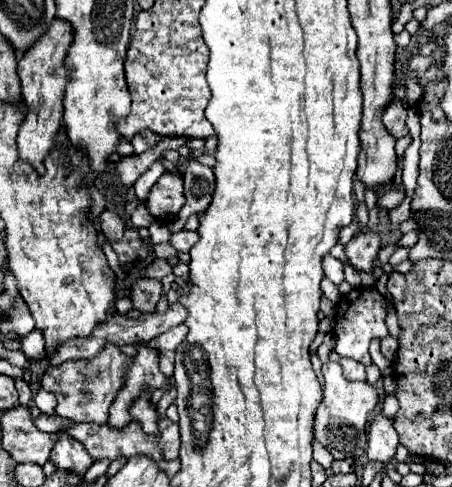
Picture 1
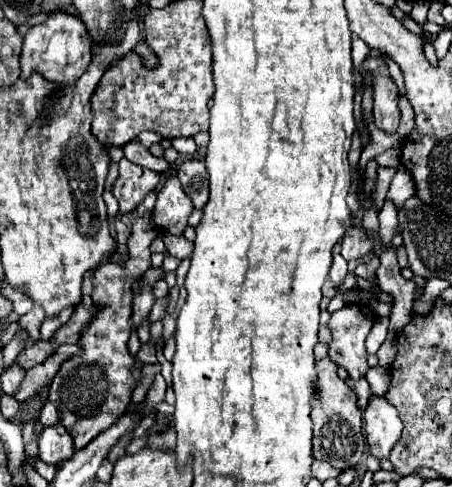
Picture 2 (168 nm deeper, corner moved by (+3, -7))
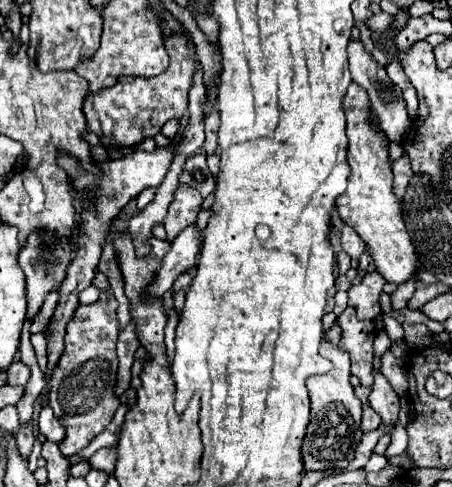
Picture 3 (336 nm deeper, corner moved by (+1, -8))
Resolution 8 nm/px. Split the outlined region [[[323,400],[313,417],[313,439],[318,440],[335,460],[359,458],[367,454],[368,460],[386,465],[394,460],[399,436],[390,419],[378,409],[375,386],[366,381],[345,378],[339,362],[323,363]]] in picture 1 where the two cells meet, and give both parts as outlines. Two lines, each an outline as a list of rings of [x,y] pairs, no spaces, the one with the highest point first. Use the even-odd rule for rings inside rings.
[[[339,362],[323,363],[322,374],[323,400],[313,417],[313,439],[326,447],[335,460],[359,458],[366,454],[370,416],[379,408],[376,388],[366,381],[346,379]]]
[[[380,409],[375,410],[368,423],[368,443],[366,454],[368,460],[386,465],[394,460],[399,436],[390,419]]]

